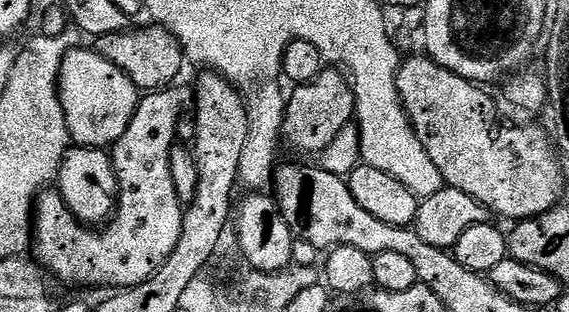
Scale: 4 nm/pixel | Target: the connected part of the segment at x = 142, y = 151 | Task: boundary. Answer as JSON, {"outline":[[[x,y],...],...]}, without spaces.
{"outline":[[[167,88],[155,90],[139,97],[138,107],[128,124],[128,132],[112,147],[112,161],[118,181],[118,205],[104,228],[94,229],[78,221],[66,207],[66,202],[57,189],[47,188],[38,195],[32,211],[32,246],[38,249],[37,261],[55,279],[70,286],[114,286],[115,291],[129,290],[148,281],[172,256],[182,235],[183,203],[179,202],[176,187],[172,182],[170,148],[175,145],[183,121],[182,106],[189,107],[192,94],[189,89]]]}

